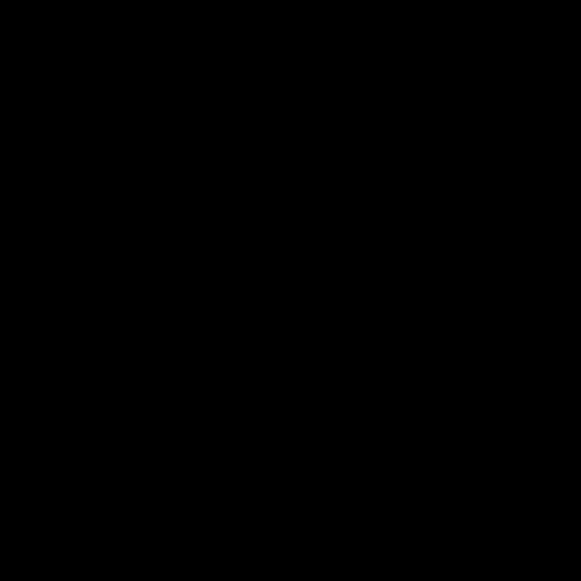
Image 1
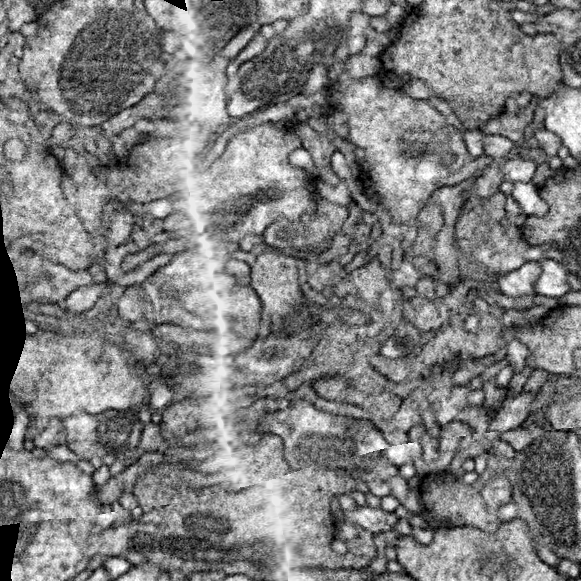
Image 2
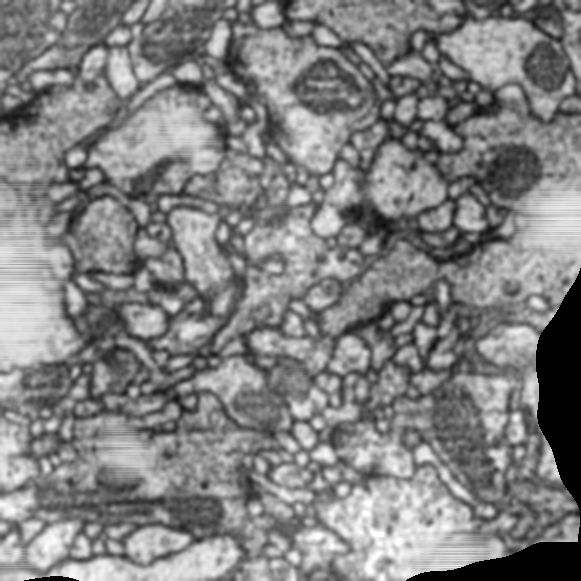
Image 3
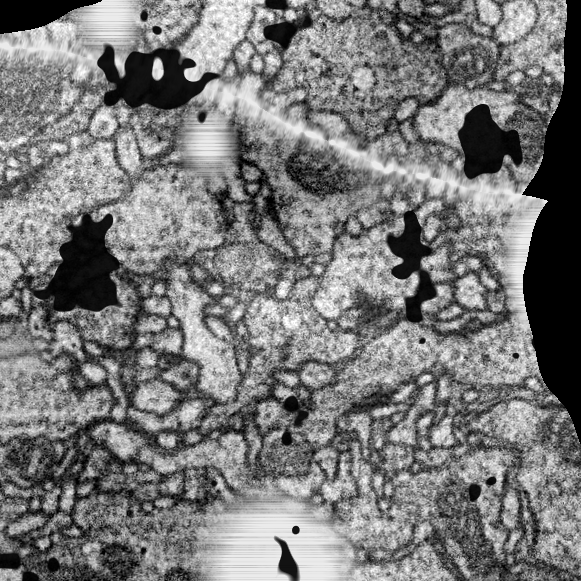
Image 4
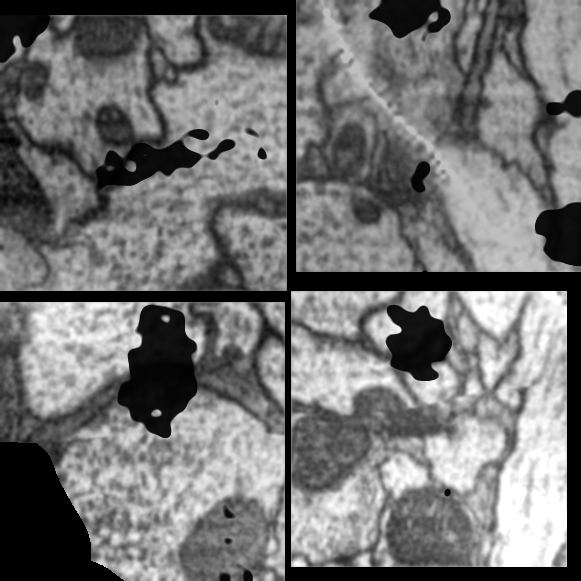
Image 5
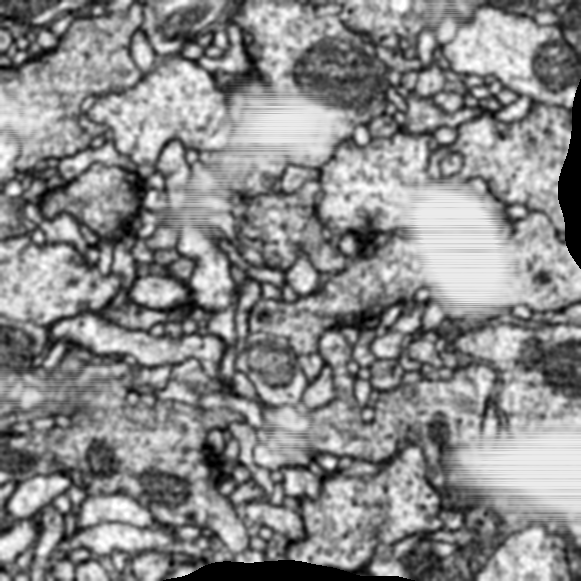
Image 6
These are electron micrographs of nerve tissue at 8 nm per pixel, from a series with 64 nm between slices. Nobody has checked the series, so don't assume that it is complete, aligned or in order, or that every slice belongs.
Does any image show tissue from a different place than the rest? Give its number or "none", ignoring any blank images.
5

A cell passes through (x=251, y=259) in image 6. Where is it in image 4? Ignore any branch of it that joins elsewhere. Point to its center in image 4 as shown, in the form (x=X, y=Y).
(x=219, y=328)

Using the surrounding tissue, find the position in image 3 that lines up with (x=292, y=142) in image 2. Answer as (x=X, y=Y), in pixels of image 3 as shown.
(x=201, y=101)

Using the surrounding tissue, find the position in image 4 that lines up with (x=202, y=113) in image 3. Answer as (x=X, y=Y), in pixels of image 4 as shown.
(x=206, y=190)

